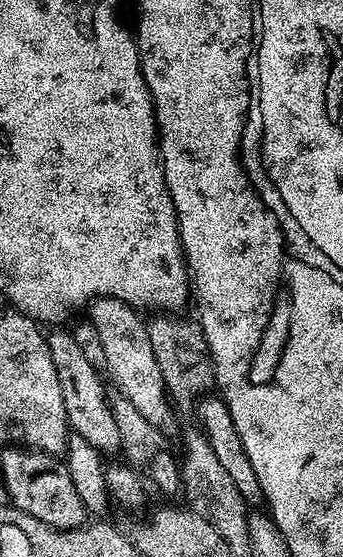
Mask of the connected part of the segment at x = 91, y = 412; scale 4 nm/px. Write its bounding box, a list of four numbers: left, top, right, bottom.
[46,327,121,454]

